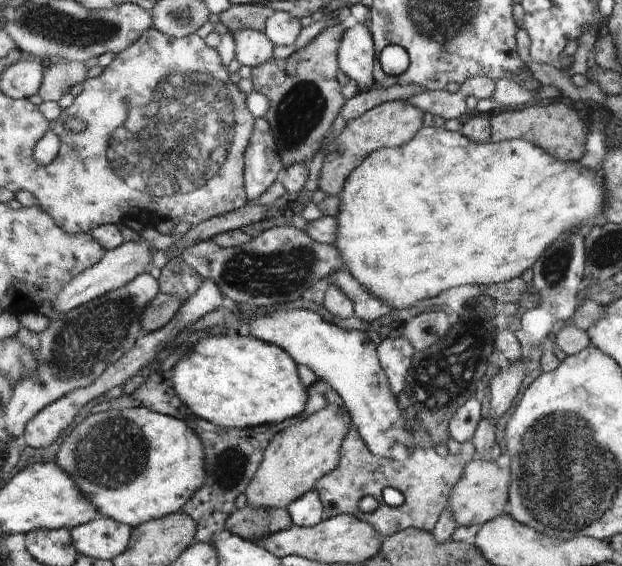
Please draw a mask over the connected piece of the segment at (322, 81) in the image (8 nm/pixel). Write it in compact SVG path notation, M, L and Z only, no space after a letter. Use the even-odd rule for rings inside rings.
M329 23L302 49L296 49L285 59L270 56L263 64L252 68L250 80L254 90L269 100L269 109L264 118L268 122L275 151L280 155L284 168L295 162L306 163L316 154L322 136L344 106L344 96L336 80L338 74L338 51L345 29L342 24Z

